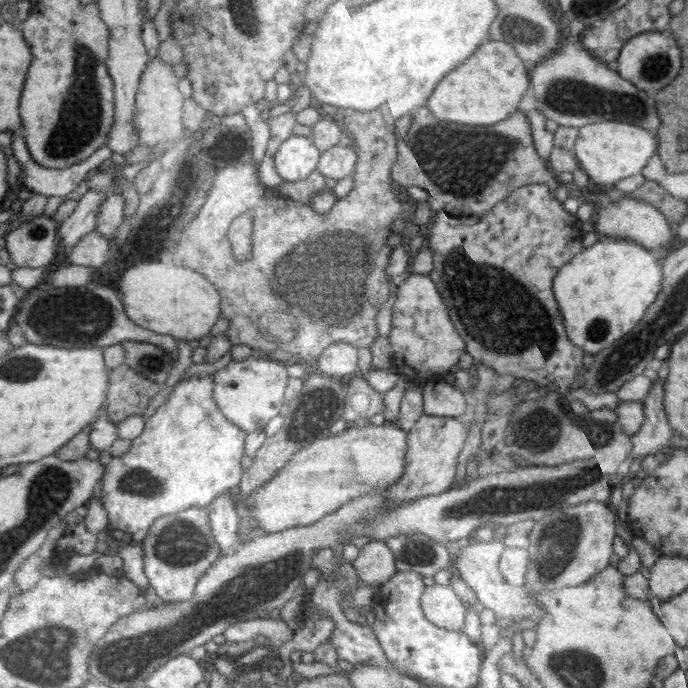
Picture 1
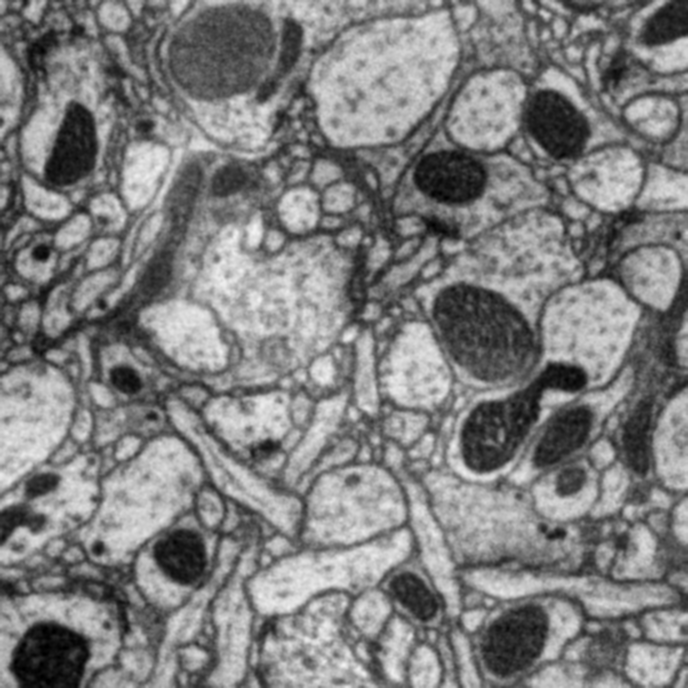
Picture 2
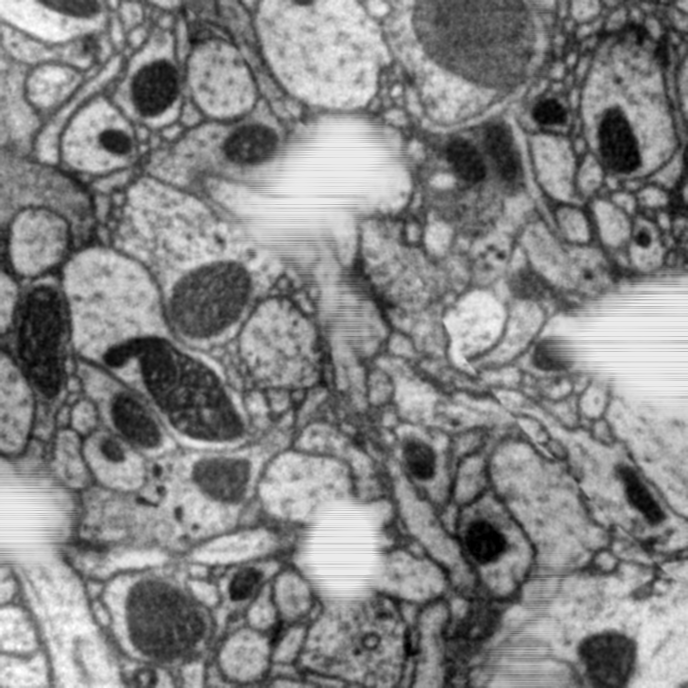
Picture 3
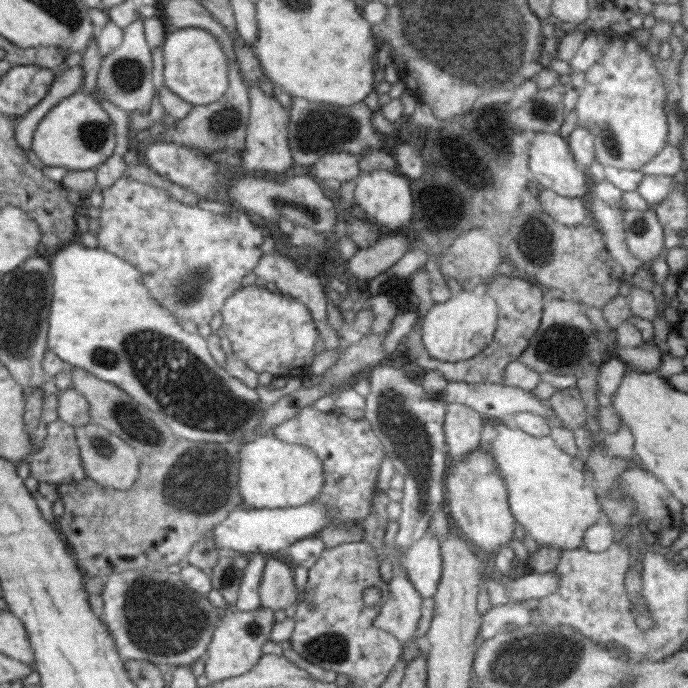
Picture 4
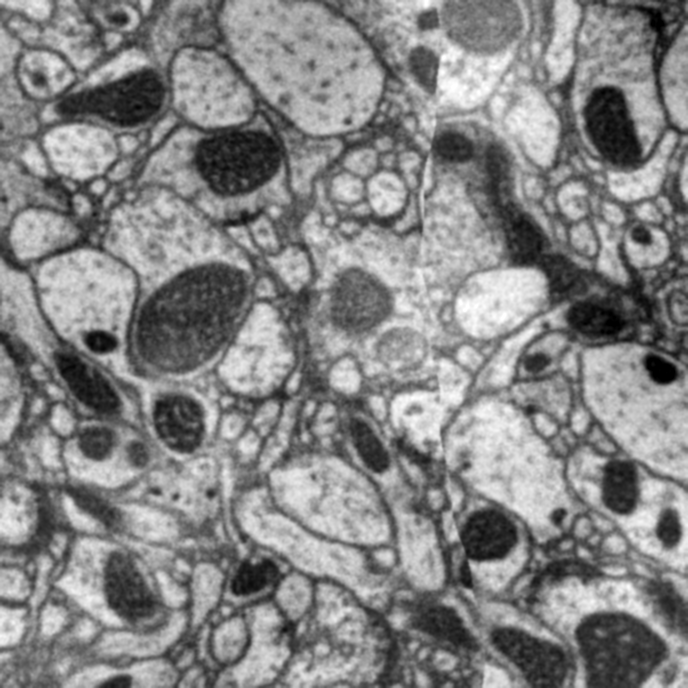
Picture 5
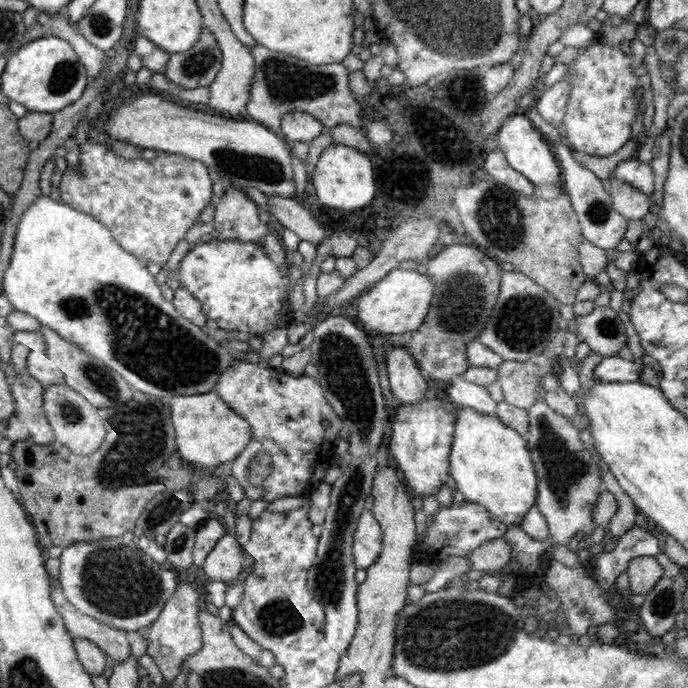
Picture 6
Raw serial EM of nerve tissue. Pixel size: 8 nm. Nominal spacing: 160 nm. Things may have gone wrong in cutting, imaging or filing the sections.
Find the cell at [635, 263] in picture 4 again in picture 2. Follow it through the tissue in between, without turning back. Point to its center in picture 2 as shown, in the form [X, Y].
[77, 227]

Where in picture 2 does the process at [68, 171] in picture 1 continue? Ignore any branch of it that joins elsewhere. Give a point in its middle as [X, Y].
[49, 206]

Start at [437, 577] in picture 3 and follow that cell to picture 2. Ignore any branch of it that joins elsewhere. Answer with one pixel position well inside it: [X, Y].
[283, 588]

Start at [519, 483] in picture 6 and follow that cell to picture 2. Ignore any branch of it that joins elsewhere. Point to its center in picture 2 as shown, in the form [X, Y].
[146, 495]

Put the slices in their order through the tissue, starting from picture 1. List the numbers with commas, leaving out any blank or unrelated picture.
1, 5, 2, 3, 4, 6

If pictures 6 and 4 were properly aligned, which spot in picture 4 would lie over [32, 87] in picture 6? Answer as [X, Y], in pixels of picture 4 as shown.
[65, 147]

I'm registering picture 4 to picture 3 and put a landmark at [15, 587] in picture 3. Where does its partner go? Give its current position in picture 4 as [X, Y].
[3, 581]

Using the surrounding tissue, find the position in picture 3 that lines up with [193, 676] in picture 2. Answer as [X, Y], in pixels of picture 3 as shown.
[468, 668]

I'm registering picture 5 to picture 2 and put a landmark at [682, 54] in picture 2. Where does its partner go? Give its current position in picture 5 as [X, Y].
[21, 18]

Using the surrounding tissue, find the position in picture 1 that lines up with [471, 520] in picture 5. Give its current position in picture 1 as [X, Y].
[200, 521]

